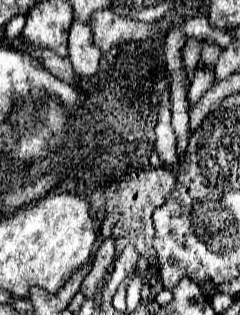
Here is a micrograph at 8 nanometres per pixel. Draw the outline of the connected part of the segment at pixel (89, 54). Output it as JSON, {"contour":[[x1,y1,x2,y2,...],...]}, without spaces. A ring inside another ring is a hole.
{"contour":[[78,20,72,22,70,26,70,36,68,36,68,58,72,62,72,68,76,76,80,78,90,78,98,72,98,62,100,62,100,50,92,42,92,30,88,24,82,24]]}

